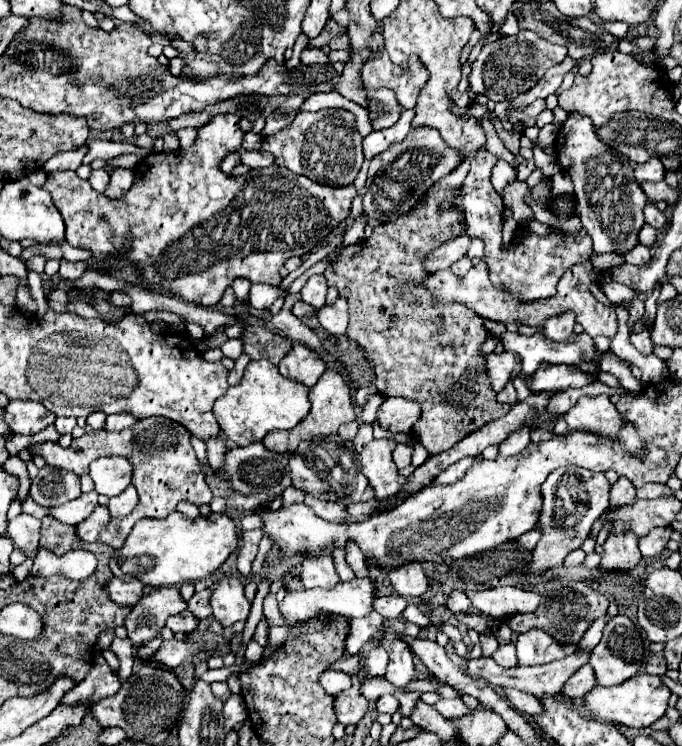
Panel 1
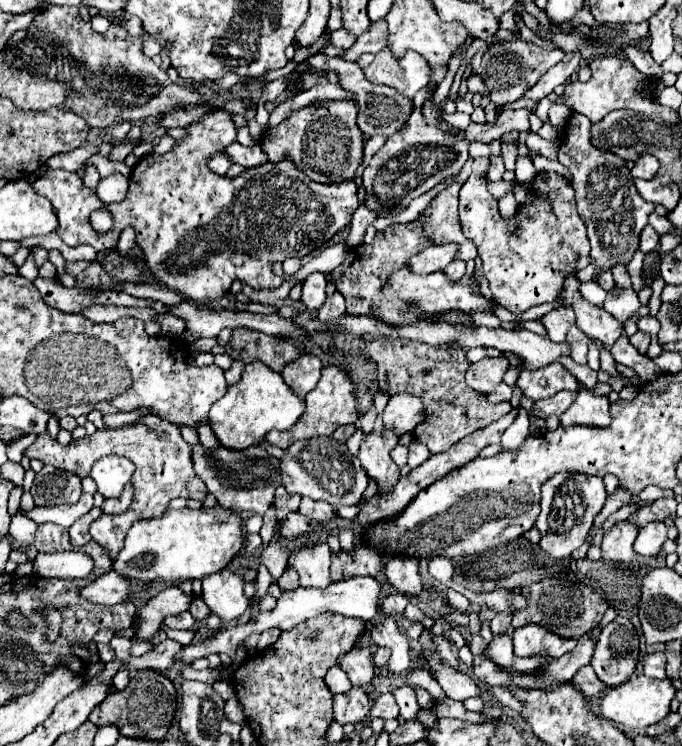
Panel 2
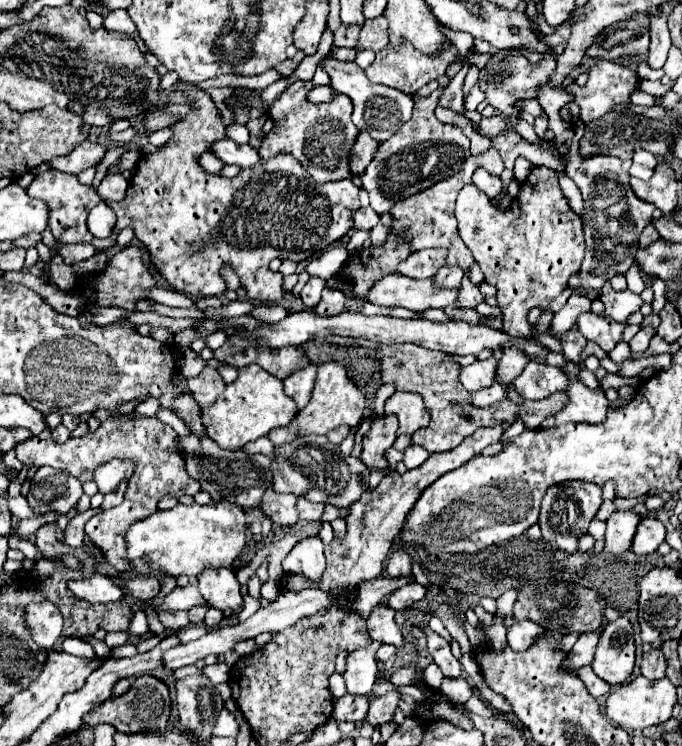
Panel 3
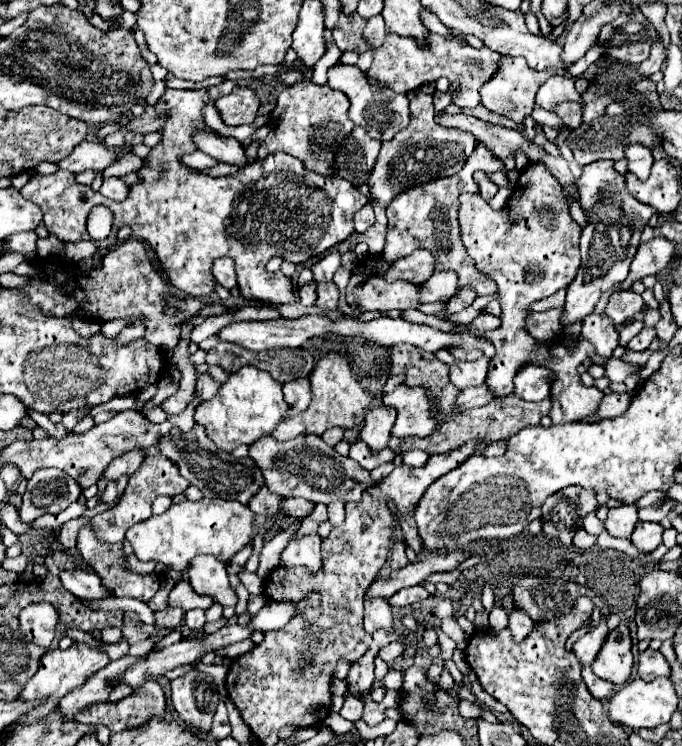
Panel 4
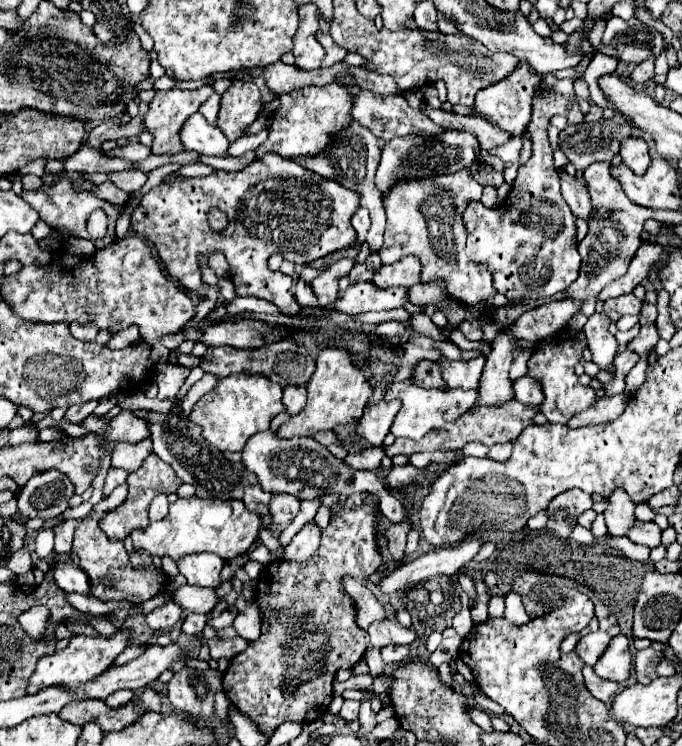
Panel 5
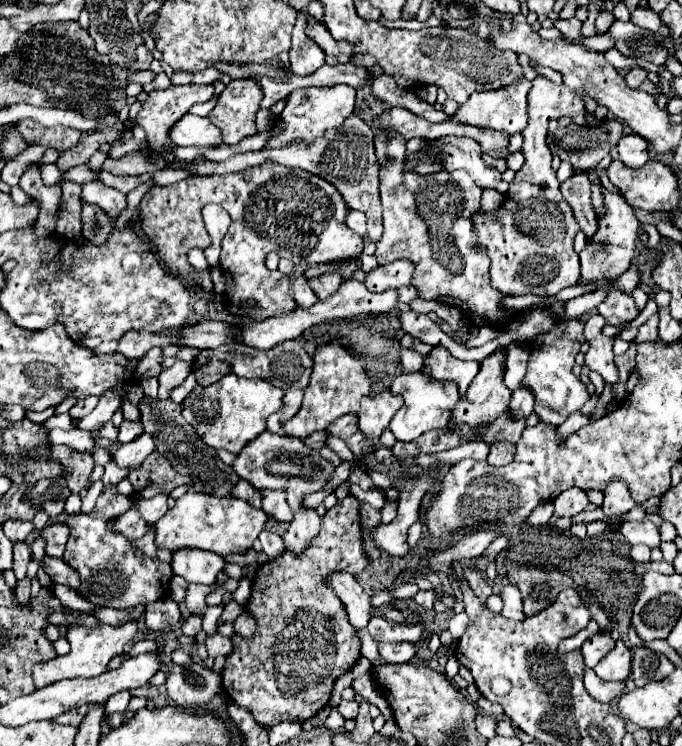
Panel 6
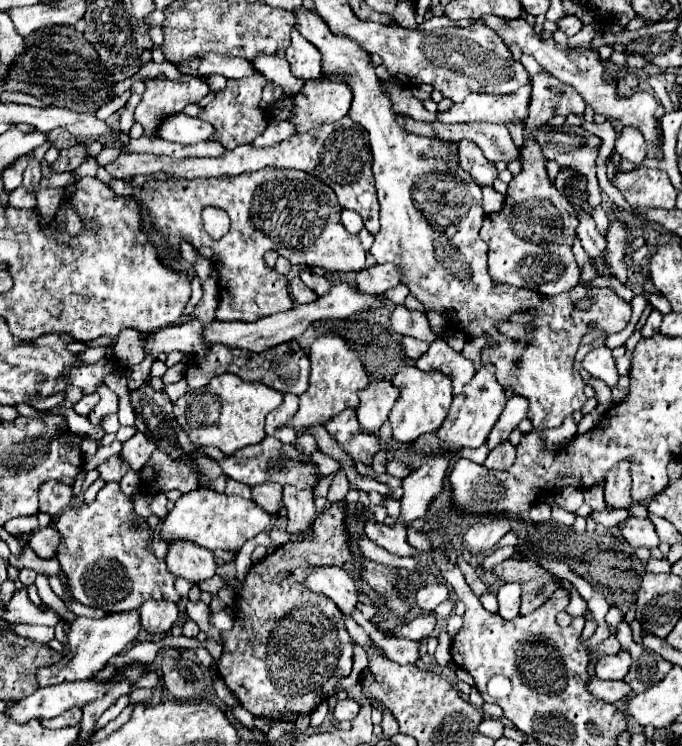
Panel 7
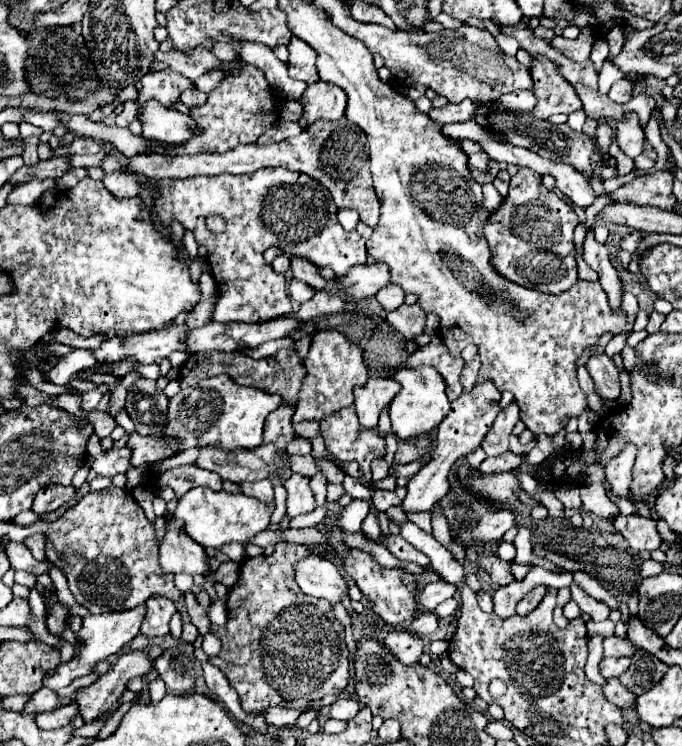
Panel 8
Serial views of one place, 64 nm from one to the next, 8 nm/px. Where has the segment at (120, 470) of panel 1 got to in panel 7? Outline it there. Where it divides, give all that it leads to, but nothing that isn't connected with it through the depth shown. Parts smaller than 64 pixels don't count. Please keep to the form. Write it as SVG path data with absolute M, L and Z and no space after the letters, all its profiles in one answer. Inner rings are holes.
M138 432L134 438L130 438L128 442L124 442L122 446L122 452L118 454L120 460L124 460L132 470L140 470L146 460L150 458L150 454L156 450L156 444L152 444L152 440Z

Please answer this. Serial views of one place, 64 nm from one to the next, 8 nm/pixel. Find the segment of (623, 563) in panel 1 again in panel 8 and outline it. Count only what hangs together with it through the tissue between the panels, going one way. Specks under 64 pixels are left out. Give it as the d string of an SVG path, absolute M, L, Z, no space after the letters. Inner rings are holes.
M628 444L622 454L618 454L614 460L610 460L604 468L606 482L610 484L610 492L620 498L628 498L630 494L630 482L632 482L632 466L636 458L636 448Z

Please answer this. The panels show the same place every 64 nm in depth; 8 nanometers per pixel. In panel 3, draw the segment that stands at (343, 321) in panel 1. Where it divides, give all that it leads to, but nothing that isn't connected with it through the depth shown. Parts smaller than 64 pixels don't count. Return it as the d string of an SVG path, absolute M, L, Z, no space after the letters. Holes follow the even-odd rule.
M324 290L316 312L320 316L336 316L344 310L344 294L340 290Z

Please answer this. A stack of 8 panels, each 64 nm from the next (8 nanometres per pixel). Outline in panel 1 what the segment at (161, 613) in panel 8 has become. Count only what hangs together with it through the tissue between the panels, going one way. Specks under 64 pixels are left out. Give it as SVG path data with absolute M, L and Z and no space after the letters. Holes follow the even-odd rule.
M184 610L176 616L170 616L166 620L166 626L172 630L172 632L184 632L184 634L192 634L196 628L198 628L200 620L196 616L192 616L192 612Z

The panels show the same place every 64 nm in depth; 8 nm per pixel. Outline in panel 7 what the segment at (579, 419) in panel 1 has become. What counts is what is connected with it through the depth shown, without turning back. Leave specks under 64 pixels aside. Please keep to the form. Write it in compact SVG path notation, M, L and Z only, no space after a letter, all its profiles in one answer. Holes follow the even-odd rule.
M300 8L296 14L296 28L300 28L300 34L310 40L322 54L322 72L324 74L348 74L348 84L354 90L354 102L350 108L350 118L362 124L370 134L370 148L372 148L372 172L376 178L376 190L378 190L378 202L380 202L380 232L374 238L370 254L376 258L378 264L392 262L400 268L404 268L404 284L410 288L412 296L416 296L428 310L454 310L456 312L456 328L460 322L460 330L466 332L470 338L476 338L480 334L488 334L488 344L482 350L482 364L494 364L496 366L496 378L506 388L512 386L516 394L526 396L530 400L528 418L532 420L534 428L554 428L560 426L562 420L576 410L584 406L588 400L584 394L584 380L580 374L574 372L574 354L580 348L580 342L586 334L586 328L590 322L596 324L596 328L602 328L606 334L620 332L632 316L632 306L624 298L620 298L614 290L602 288L586 292L580 284L568 292L562 292L558 296L542 296L532 290L516 290L508 286L496 286L488 276L488 244L480 240L478 230L484 220L482 210L482 188L476 186L476 182L454 162L444 162L442 156L448 154L448 142L432 140L432 138L420 138L414 134L408 134L398 128L394 122L394 108L392 102L382 88L382 82L378 80L374 72L374 64L370 62L368 54L350 38L332 34L326 28L326 22L312 10ZM424 156L424 158L422 158ZM594 296L596 302L592 308L578 312L574 310L574 304L582 298ZM526 322L536 322L536 330L532 334L524 332ZM492 342L498 342L500 346L494 350L490 348Z

